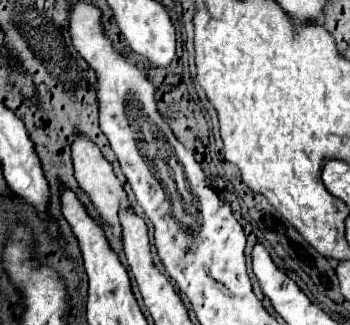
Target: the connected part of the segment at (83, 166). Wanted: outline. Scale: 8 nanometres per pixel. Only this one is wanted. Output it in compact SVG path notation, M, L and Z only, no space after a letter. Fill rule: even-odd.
M85 136L81 138L75 138L73 146L73 164L75 164L75 178L77 178L77 184L79 188L89 196L91 204L95 206L95 210L99 212L99 216L113 228L113 236L117 240L121 240L121 224L119 224L119 210L125 206L125 208L131 208L131 202L121 186L121 182L117 180L117 176L113 174L113 168L111 164L103 158L103 154L99 152L99 148Z

